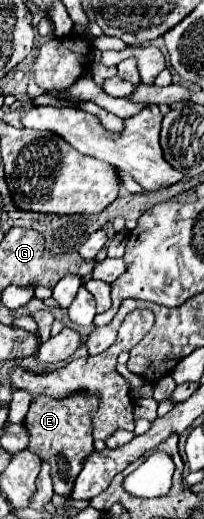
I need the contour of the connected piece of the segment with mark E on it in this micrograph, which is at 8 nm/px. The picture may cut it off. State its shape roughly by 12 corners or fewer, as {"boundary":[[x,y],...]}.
{"boundary":[[35,397],[25,417],[29,451],[69,495],[93,453],[101,397]]}

